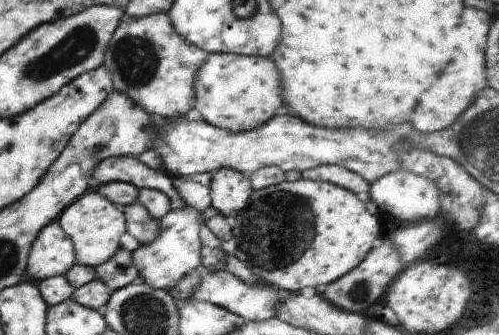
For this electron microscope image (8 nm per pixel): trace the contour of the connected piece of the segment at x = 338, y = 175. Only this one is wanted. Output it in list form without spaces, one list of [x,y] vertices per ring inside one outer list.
[[[326,164],[301,172],[302,178],[330,182],[351,191],[354,195],[367,199],[370,184],[357,173],[349,169]]]

